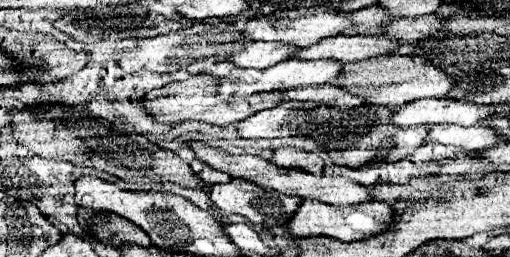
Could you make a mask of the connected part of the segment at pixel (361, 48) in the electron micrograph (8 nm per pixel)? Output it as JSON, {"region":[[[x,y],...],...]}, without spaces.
{"region":[[[335,35],[321,39],[313,43],[311,47],[303,47],[293,53],[293,59],[335,59],[335,61],[361,61],[367,57],[375,55],[385,55],[385,53],[395,53],[397,43],[387,37],[345,37],[345,35]]]}

